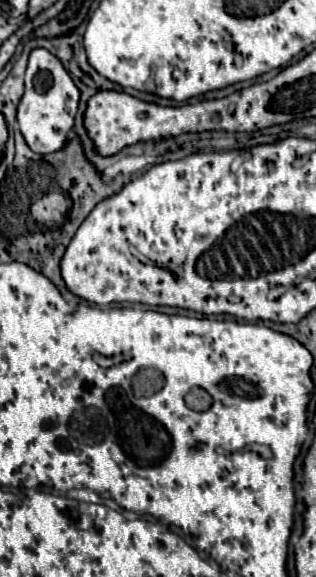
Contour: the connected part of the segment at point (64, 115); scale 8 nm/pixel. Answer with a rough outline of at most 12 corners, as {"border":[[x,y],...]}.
{"border":[[47,48],[31,50],[19,130],[39,154],[61,150],[79,88]]}

